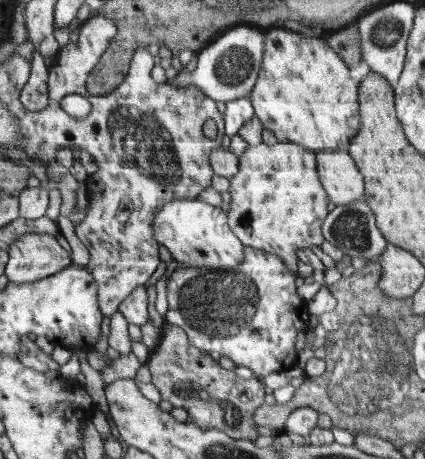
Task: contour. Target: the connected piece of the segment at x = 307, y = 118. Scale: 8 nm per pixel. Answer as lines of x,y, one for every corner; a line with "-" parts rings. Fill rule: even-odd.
276,27
274,31
266,31
265,35
265,59
262,64
260,77
258,79
257,87
251,93
250,99
255,108
256,116
262,121
262,124
266,129
272,130
275,136
278,137
279,143
294,143
305,146
306,149
312,151
324,152
324,151
341,151
348,150
350,145
353,144
356,136
361,132
362,117
361,117
361,81
354,79
352,69
349,65
340,57
339,53
336,53
335,49
329,47
329,43
325,39
321,38
308,38
298,31
291,31
285,27

